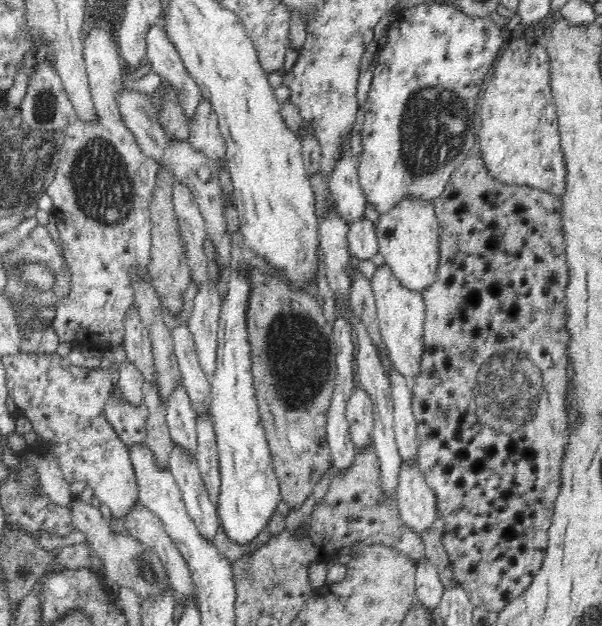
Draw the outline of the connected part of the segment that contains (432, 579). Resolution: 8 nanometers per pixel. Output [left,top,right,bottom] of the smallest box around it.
[415,556,445,610]

